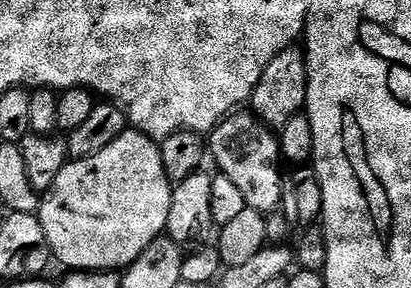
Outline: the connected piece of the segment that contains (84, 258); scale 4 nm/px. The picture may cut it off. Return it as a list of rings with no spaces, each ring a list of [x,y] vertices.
[[[127,129],[108,149],[92,157],[68,161],[56,177],[56,185],[45,192],[38,220],[44,225],[53,258],[76,271],[118,271],[134,263],[165,232],[174,188],[164,173],[162,148],[143,131]]]

